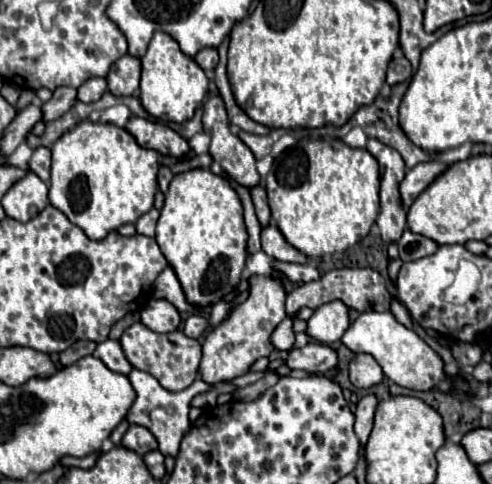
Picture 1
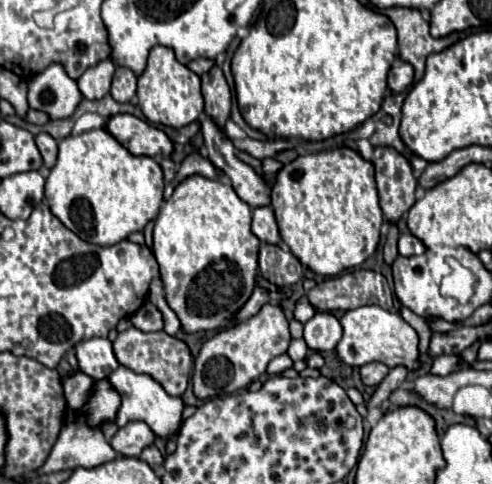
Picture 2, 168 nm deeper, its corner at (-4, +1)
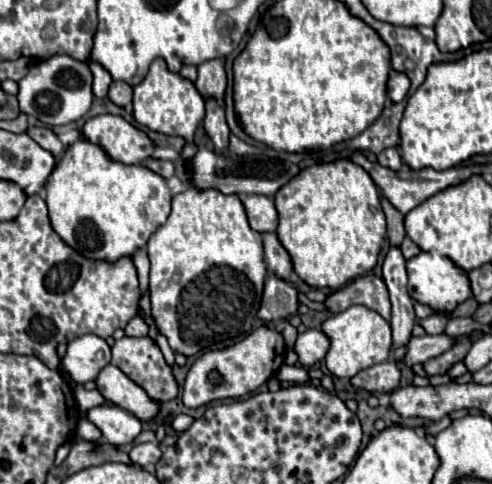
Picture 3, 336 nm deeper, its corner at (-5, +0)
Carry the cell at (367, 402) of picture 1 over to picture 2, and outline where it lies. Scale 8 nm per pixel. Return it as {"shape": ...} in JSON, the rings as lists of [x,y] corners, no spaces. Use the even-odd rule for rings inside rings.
{"shape":[[[397,365],[397,367],[389,369],[387,377],[381,381],[381,385],[377,387],[375,395],[371,397],[369,407],[377,407],[377,405],[381,405],[381,403],[383,403],[383,401],[389,397],[389,393],[391,393],[393,389],[397,389],[397,387],[399,387],[399,385],[405,381],[405,377],[407,377],[407,367]]]}

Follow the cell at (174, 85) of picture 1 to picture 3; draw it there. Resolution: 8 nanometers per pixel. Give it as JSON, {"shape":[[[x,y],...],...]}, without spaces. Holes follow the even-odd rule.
{"shape":[[[156,58],[150,64],[146,78],[134,86],[134,118],[142,126],[156,132],[192,140],[198,124],[204,120],[204,98],[198,94],[194,82],[182,78],[178,72],[170,72],[166,62],[162,58]]]}

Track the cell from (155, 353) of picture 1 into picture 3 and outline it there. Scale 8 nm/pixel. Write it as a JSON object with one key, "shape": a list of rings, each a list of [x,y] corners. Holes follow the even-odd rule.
{"shape":[[[124,336],[124,338],[116,340],[114,346],[112,346],[112,364],[118,366],[138,386],[142,386],[148,392],[148,396],[154,398],[154,400],[168,402],[168,400],[174,400],[178,396],[178,392],[180,392],[180,386],[176,382],[172,366],[164,360],[158,344],[150,336],[146,336],[146,338]]]}

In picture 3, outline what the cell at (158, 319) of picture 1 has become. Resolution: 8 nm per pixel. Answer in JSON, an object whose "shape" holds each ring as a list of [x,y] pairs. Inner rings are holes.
{"shape":[[[136,314],[124,328],[126,336],[148,336],[148,330],[150,328],[148,328],[148,324],[144,322],[144,318],[140,314]]]}

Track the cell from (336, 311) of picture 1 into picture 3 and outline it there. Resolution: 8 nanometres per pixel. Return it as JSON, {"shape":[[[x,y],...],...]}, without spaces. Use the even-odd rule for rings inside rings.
{"shape":[[[320,328],[304,330],[298,336],[296,346],[294,346],[294,350],[298,354],[298,362],[302,366],[312,366],[314,362],[324,360],[328,348],[330,348],[330,338]]]}

